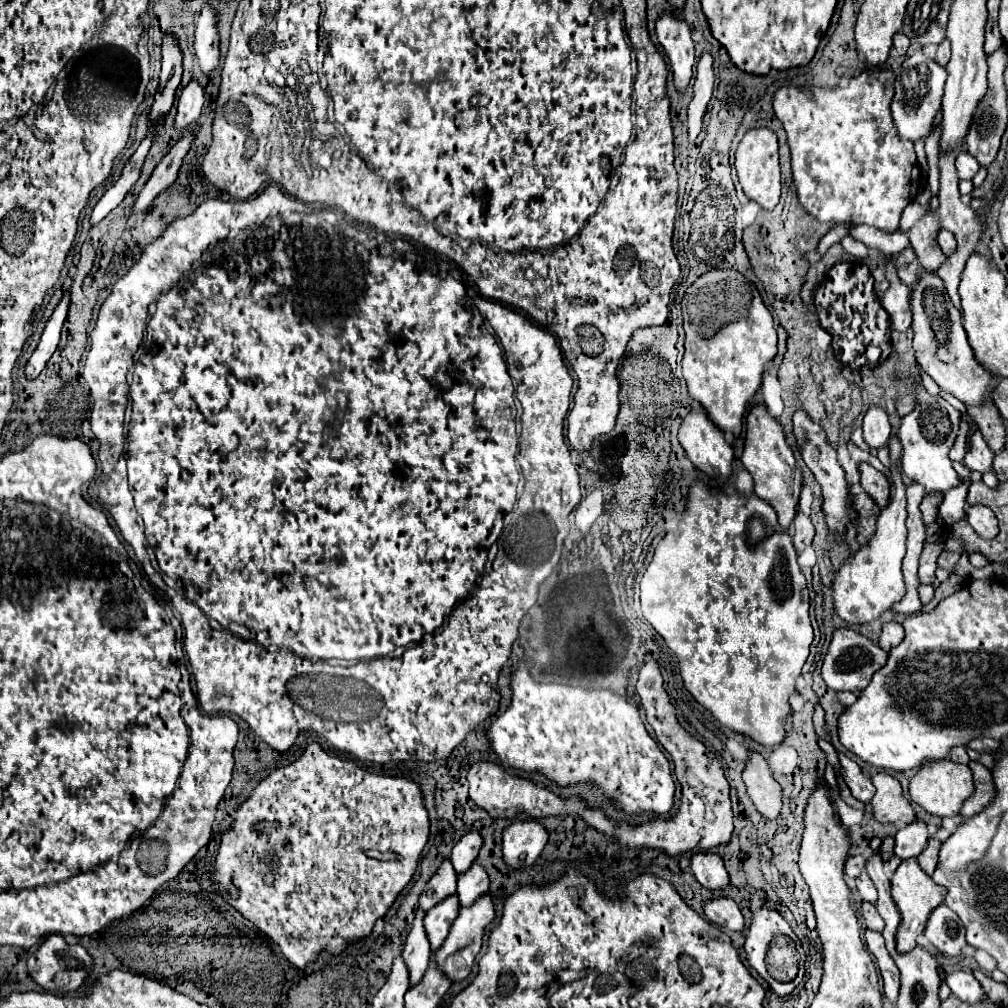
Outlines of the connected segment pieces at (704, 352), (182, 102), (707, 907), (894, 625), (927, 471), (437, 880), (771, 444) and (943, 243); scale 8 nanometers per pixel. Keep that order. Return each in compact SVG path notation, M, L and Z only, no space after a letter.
M708 271L700 275L686 291L682 299L682 317L686 331L686 353L682 359L684 379L688 383L688 393L698 401L712 423L730 431L734 437L742 433L742 419L746 409L752 405L756 391L762 385L762 373L766 365L776 357L776 329L770 311L766 309L758 289L738 271Z
M198 81L188 83L178 99L178 113L174 119L174 127L178 131L188 129L200 117L202 105L204 105L204 87Z
M730 897L710 899L704 903L704 913L710 923L718 925L726 931L742 931L744 929L744 917L740 913L740 907Z
M888 621L882 625L882 633L880 633L880 641L878 645L884 649L884 651L890 651L892 647L896 647L900 641L904 639L904 629L898 621Z
M914 385L916 391L916 409L902 417L898 435L904 447L904 455L902 455L902 471L906 477L910 477L912 481L920 483L926 491L926 495L930 493L940 493L944 495L948 489L962 485L960 475L954 471L952 461L948 457L956 437L958 437L958 429L960 429L960 411L954 409L948 401L940 399L940 397L932 397L926 389Z
M446 859L440 869L436 871L436 875L426 883L424 893L420 895L420 903L418 907L426 913L428 909L432 909L436 903L444 901L446 897L456 893L456 871L452 867L452 863Z
M756 405L746 419L746 445L742 453L742 463L754 477L754 493L774 507L780 527L788 529L798 513L802 471L796 467L794 453L784 439L782 427L770 417L764 405Z
M940 229L940 233L938 233L938 245L946 251L946 255L952 255L954 249L956 249L956 239L954 239L954 235L948 229Z

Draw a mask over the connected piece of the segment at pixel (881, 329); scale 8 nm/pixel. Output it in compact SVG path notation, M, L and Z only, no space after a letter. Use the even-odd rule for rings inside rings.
M844 261L844 265L834 265L826 273L826 279L818 285L814 303L822 329L832 335L832 349L840 363L844 363L852 371L860 371L862 367L876 367L878 363L888 359L888 355L892 353L890 319L874 293L874 279L866 265L848 261ZM870 345L882 351L878 363L870 363L866 359L866 347Z

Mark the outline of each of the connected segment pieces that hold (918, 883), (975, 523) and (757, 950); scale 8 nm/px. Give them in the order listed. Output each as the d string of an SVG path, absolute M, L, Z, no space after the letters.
M910 857L910 859L904 859L900 863L900 867L894 871L892 897L894 897L894 901L902 913L902 923L900 923L898 935L896 935L898 951L910 951L912 947L916 947L916 937L924 931L928 915L932 913L932 909L936 909L944 901L946 887L934 883L934 879L922 871L922 867L918 865L918 859Z
M980 503L966 505L964 511L966 511L966 521L980 537L986 537L986 533L998 533L998 519L986 505Z
M760 909L754 913L754 919L752 919L752 925L748 929L748 935L746 935L746 943L744 943L744 949L748 953L748 961L750 965L770 983L772 991L776 995L788 995L792 993L792 989L802 981L800 975L792 981L792 983L780 983L780 981L774 981L768 971L766 971L766 953L768 953L768 947L772 943L772 939L776 935L788 935L790 939L796 939L794 931L790 929L788 921L778 913L778 911L772 911L772 909Z

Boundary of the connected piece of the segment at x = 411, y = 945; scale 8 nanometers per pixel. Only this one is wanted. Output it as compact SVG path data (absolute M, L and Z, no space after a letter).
M418 911L414 925L412 925L412 931L408 933L408 939L406 939L406 945L402 951L402 959L404 959L406 969L408 969L410 987L420 983L420 979L424 977L428 963L430 963L430 945L428 945L428 939L424 935L422 917L424 917L424 913Z

